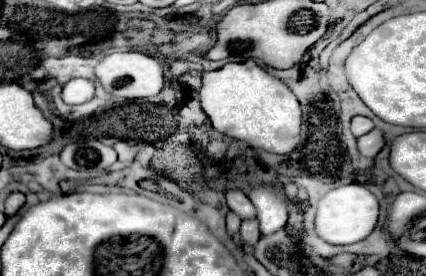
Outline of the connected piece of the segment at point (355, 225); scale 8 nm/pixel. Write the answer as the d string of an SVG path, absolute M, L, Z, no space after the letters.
M352 182L348 186L334 188L320 198L314 228L316 234L328 244L354 244L364 240L374 230L378 222L378 214L380 214L380 204L376 196L364 184Z

